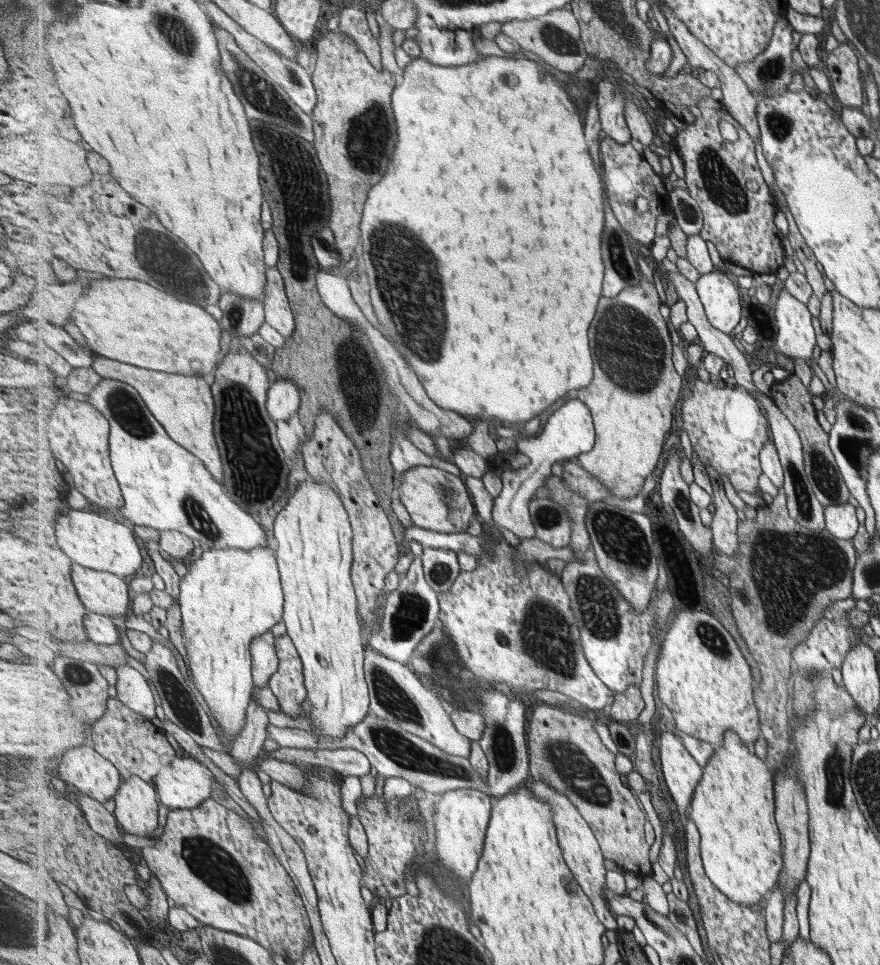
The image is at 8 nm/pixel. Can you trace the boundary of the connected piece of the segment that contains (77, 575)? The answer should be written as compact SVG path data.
M75 562L72 569L79 598L89 612L108 617L132 613L132 592L128 579Z

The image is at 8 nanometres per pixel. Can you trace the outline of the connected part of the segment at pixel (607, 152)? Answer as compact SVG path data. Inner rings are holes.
M609 136L601 141L601 166L604 184L607 192L607 202L623 228L634 240L647 246L655 240L655 230L659 216L663 216L668 206L670 192L665 188L663 175L655 174L653 166L645 160L641 152L635 150L633 144L619 144ZM639 198L646 198L649 202L647 211L641 212L635 208Z

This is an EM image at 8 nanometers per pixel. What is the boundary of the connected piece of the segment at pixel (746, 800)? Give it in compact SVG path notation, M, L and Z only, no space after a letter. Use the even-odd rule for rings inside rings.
M728 730L725 735L723 746L717 746L715 754L710 758L707 766L704 767L704 775L696 788L694 800L691 802L690 819L695 822L701 834L701 852L703 857L703 866L709 879L715 883L733 902L737 904L753 906L759 904L762 900L767 899L771 892L778 886L779 875L783 871L783 840L782 833L779 830L778 821L776 820L776 792L775 792L775 772L769 766L767 761L761 760L757 754L753 753L750 745L739 736L739 733Z

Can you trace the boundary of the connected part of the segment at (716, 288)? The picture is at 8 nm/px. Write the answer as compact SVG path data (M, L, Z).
M714 270L700 276L696 289L711 324L725 334L737 330L737 324L741 324L741 314L744 312L741 308L743 304L740 288L737 288L734 277L729 273Z

